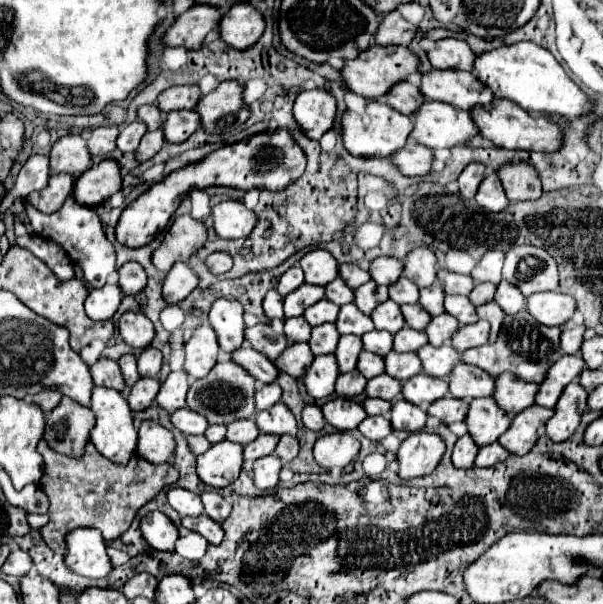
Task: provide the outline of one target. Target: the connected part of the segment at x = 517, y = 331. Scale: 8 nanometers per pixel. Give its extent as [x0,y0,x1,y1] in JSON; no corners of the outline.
[462,309,560,383]

